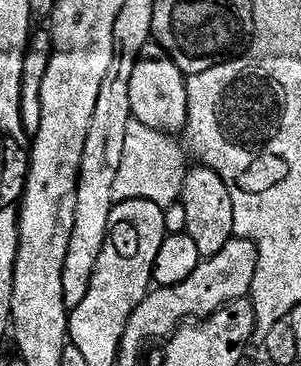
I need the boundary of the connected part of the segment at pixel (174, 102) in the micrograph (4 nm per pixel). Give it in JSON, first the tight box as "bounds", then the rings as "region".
{"bounds":[130,41,188,133],"region":[[[149,41],[144,46],[144,54],[134,65],[134,74],[130,76],[130,109],[132,118],[142,125],[146,125],[155,131],[176,133],[176,130],[185,126],[188,117],[188,85],[184,72],[178,69],[174,60],[165,57],[164,50],[159,43]]]}

